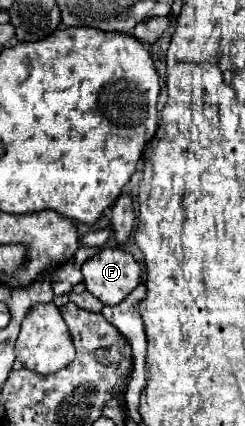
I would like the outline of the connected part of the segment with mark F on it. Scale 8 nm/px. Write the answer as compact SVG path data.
M104 247L82 265L86 289L104 305L116 305L140 285L140 265L122 251Z

